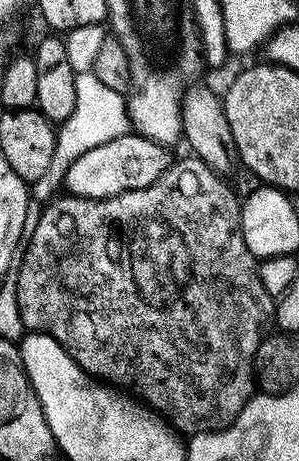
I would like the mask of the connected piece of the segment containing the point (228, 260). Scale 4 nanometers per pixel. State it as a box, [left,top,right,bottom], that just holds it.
[17,155,276,435]

